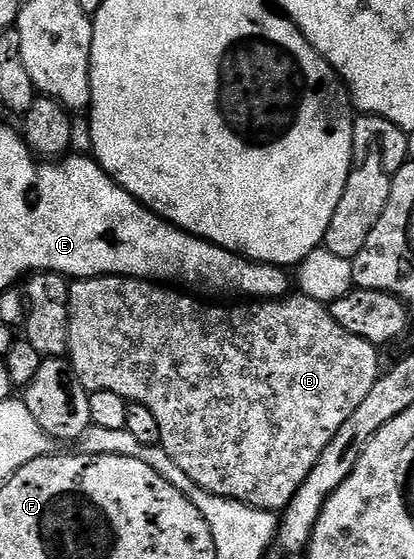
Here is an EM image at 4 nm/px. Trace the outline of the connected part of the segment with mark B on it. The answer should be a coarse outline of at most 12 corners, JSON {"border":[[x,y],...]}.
{"border":[[72,286],[69,362],[282,513],[381,374],[302,293]]}

